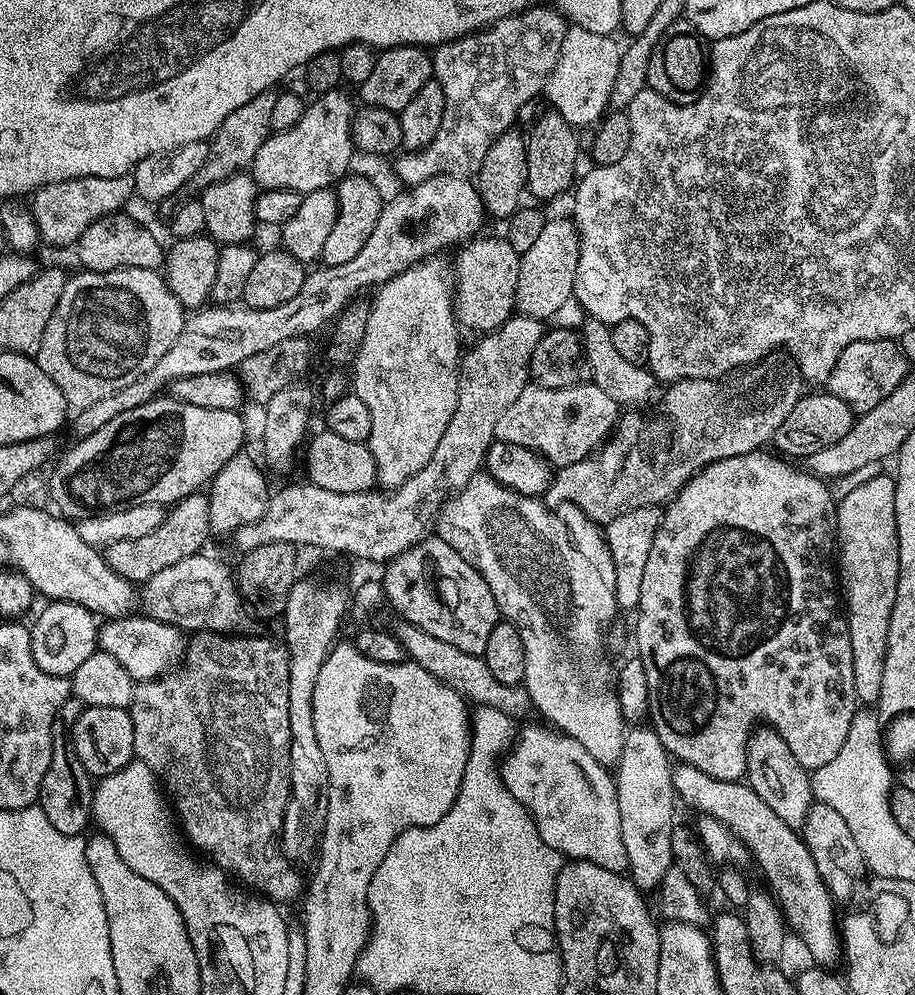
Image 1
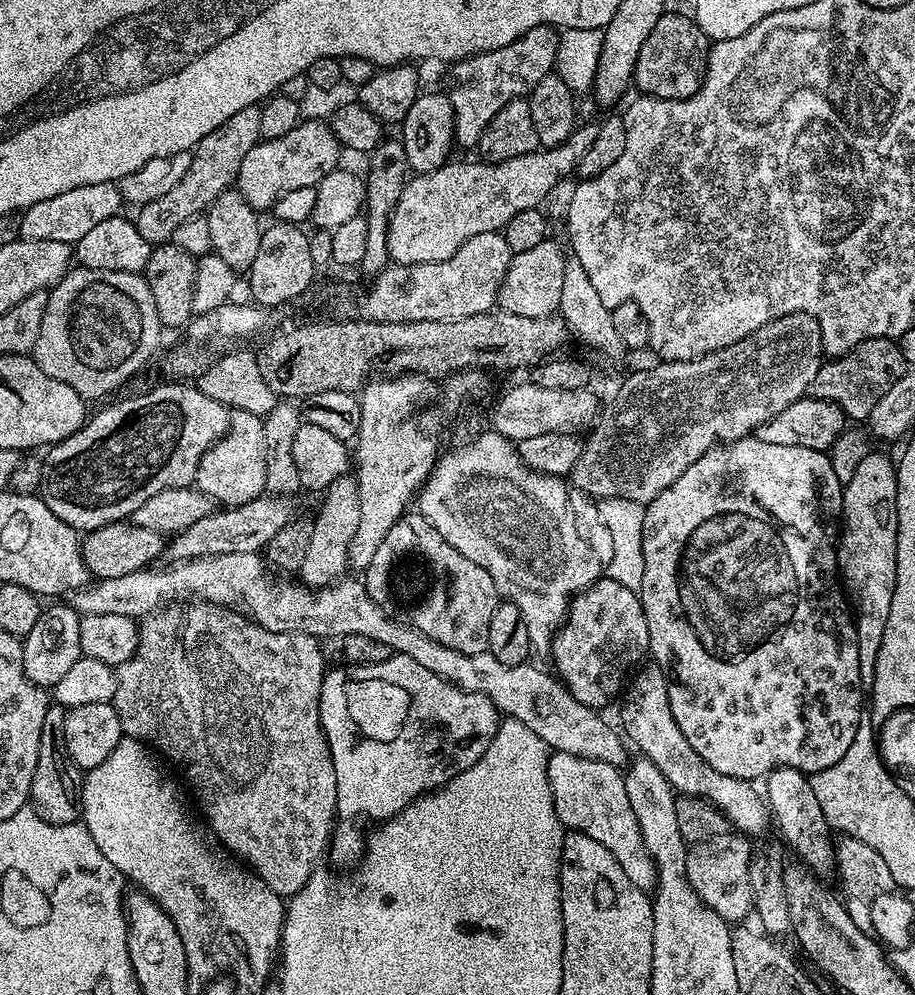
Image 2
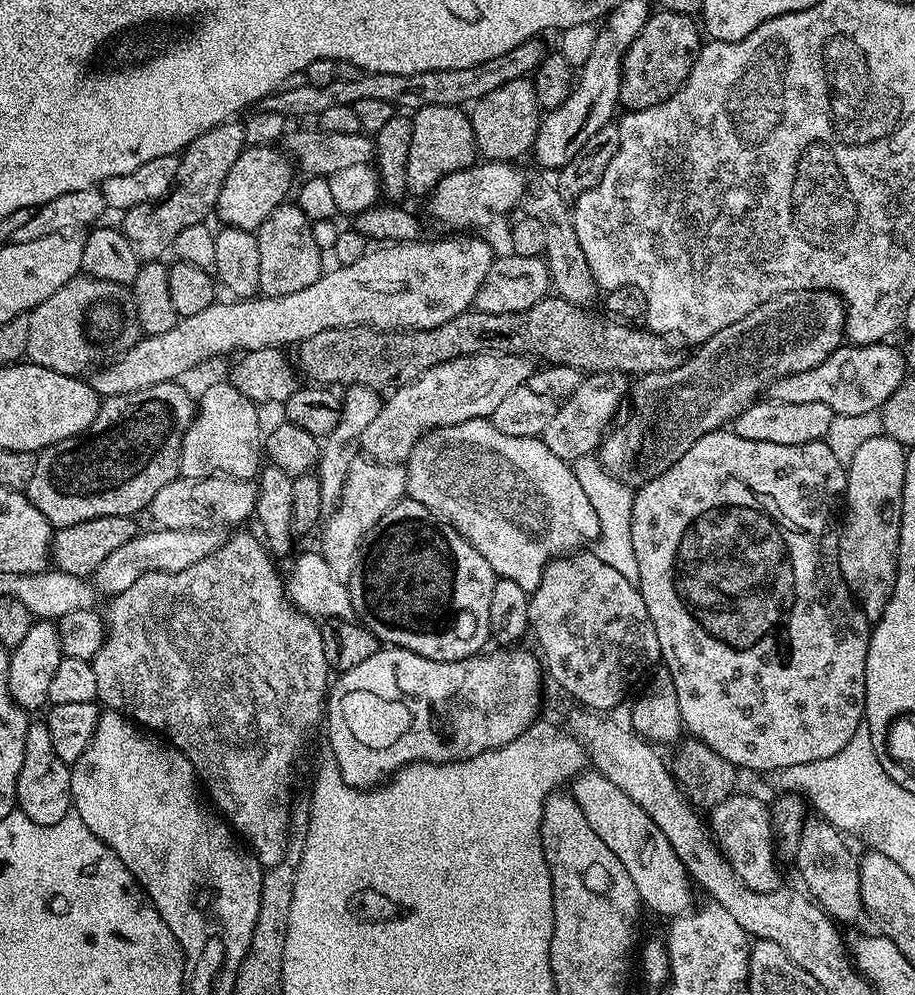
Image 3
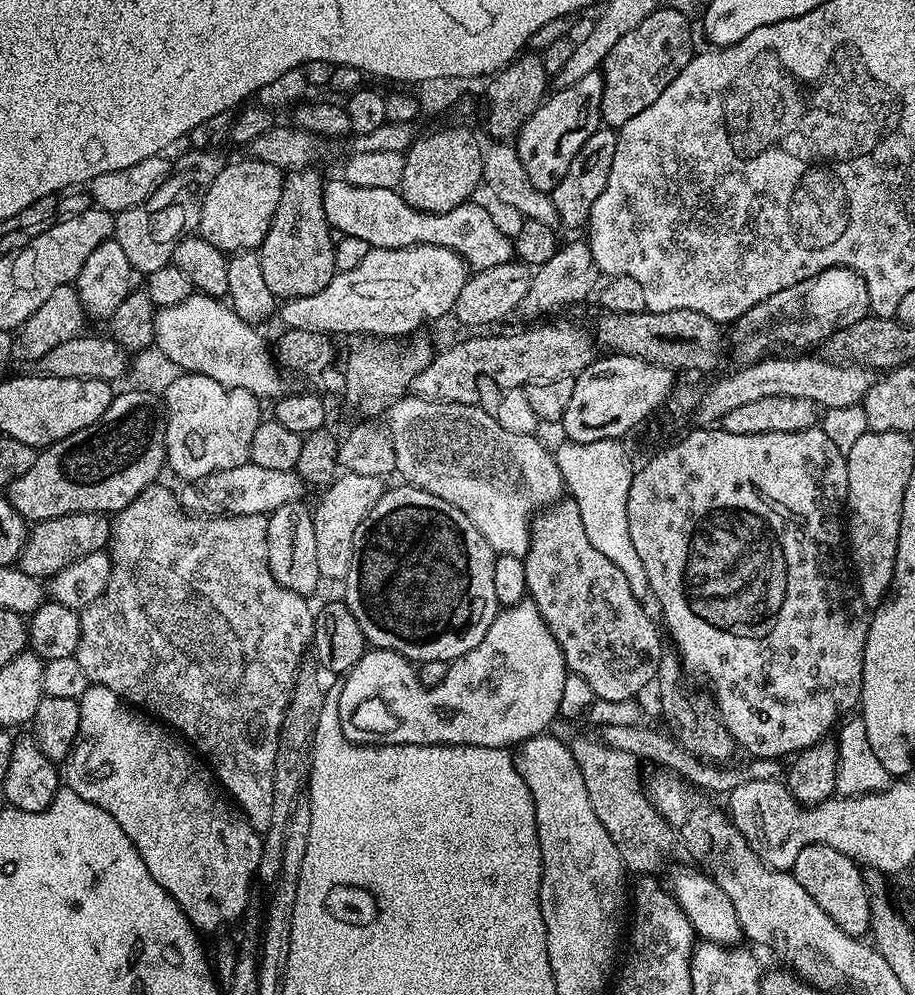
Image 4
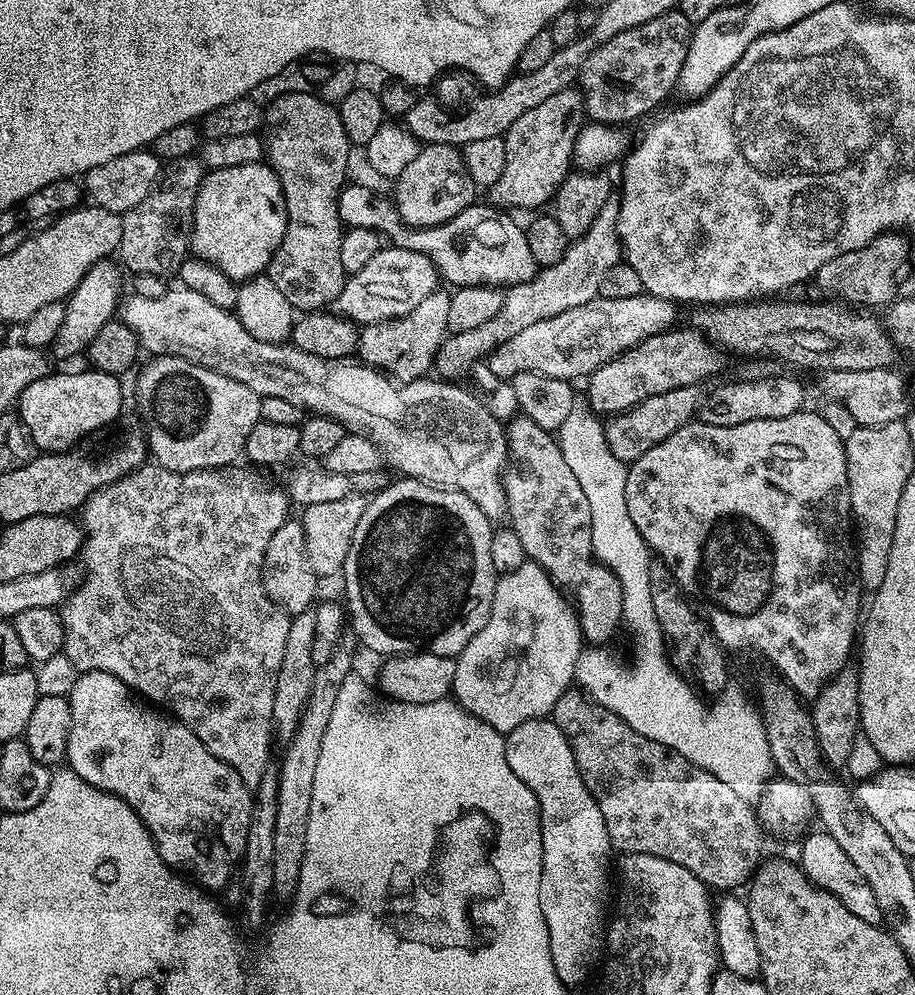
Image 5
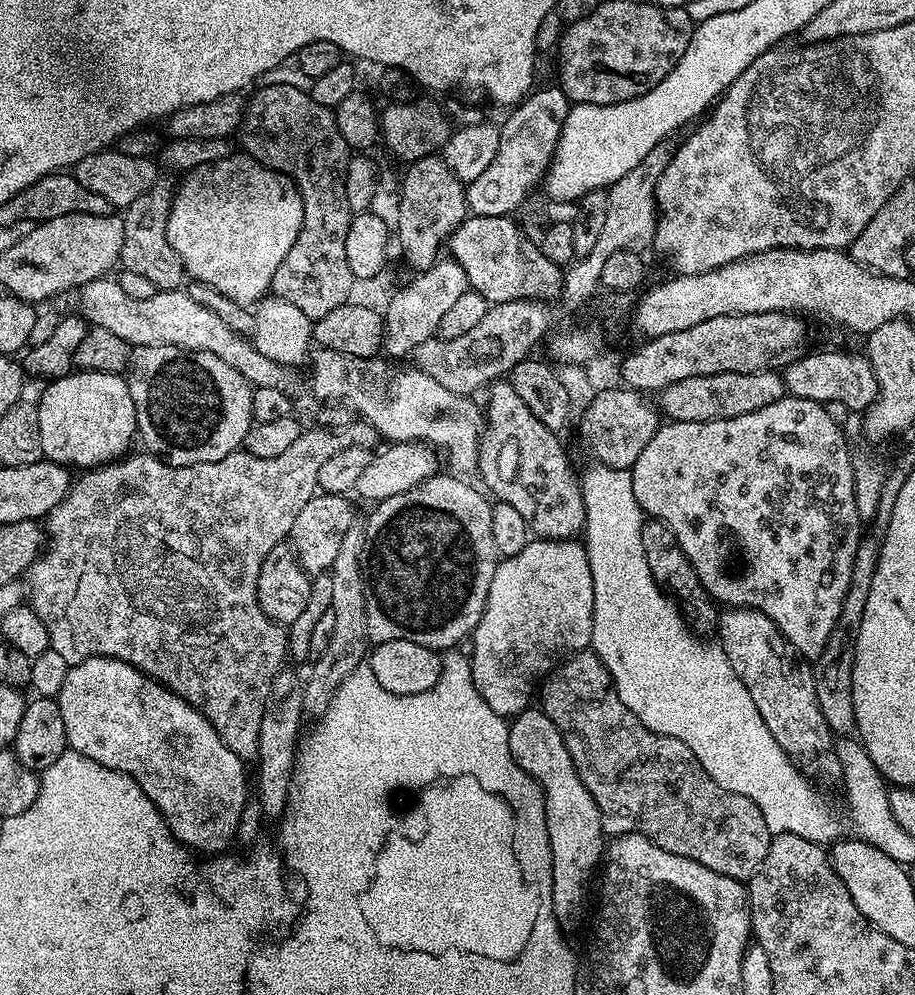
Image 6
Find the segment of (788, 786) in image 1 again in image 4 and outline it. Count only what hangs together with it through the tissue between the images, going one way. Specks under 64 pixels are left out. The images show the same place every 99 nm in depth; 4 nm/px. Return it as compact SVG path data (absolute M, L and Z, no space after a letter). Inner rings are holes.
M808 844L802 854L798 854L790 871L798 886L802 886L802 890L806 890L806 894L810 894L810 898L814 898L814 902L818 902L826 914L830 914L830 918L842 931L857 938L869 935L871 906L866 876L861 865L825 844Z

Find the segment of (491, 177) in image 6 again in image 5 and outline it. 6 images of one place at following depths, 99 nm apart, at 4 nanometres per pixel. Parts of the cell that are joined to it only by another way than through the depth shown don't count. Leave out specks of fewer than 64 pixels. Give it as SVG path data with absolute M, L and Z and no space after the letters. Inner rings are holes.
M576 86L546 98L546 102L534 106L534 110L526 110L503 135L506 166L502 166L502 174L498 174L498 182L494 182L490 190L491 203L504 210L514 207L543 209L543 204L545 207L551 201L570 174L574 164L572 151L585 123L584 94Z

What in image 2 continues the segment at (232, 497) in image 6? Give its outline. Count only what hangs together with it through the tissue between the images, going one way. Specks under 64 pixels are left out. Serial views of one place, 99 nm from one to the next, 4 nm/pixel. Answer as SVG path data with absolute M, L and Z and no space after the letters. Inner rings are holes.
M184 602L179 606L168 606L163 610L157 610L152 613L151 616L143 617L139 621L138 631L140 633L140 640L136 643L136 654L135 656L131 656L125 664L119 665L115 669L116 676L116 689L114 690L114 694L112 695L111 704L116 707L116 713L118 714L118 718L122 722L122 730L124 731L124 736L131 738L133 740L139 740L149 746L151 746L157 753L163 752L163 755L170 759L176 756L176 752L180 752L180 748L184 748L184 740L186 740L186 750L188 748L192 748L192 736L194 736L194 732L192 730L186 730L184 732L184 728L188 728L188 726L194 726L194 728L198 728L198 756L200 756L200 760L204 760L204 764L200 762L198 764L198 780L212 780L212 782L198 782L198 786L202 788L202 798L204 798L204 803L206 807L201 809L201 813L203 817L212 816L212 818L207 821L207 825L211 830L212 834L216 837L218 841L220 841L223 846L234 853L237 850L240 850L240 855L238 858L241 858L243 854L246 854L245 863L252 868L253 866L258 866L260 871L257 872L259 874L264 874L266 876L264 882L275 893L281 898L290 898L295 893L298 892L306 884L309 878L313 875L317 868L319 867L318 862L321 860L323 854L327 853L327 850L330 846L331 833L334 827L334 823L336 820L336 804L337 804L337 774L334 771L334 764L332 755L329 753L329 744L328 740L324 737L324 730L321 726L321 716L320 716L320 696L321 696L321 686L324 681L324 674L326 671L326 665L324 665L324 656L322 654L322 650L319 646L321 644L317 637L312 635L302 634L301 632L278 632L278 631L268 631L265 628L261 627L259 624L255 622L249 622L239 611L232 609L228 606L218 605L218 604L205 604L203 602Z

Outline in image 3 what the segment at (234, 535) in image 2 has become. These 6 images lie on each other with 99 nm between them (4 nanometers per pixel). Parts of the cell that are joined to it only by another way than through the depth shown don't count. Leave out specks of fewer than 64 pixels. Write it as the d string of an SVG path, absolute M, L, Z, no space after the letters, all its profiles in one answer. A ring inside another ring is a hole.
M161 528L151 530L152 532L141 531L130 542L118 546L102 566L94 573L94 587L97 593L116 595L125 592L142 574L147 572L181 572L194 562L202 562L202 558L213 556L222 543L222 536L216 530L170 530Z

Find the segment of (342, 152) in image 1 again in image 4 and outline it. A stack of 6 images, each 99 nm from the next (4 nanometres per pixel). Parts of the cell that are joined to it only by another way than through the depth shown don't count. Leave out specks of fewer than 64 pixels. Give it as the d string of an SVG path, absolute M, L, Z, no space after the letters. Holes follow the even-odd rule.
M243 159L233 164L232 161L225 163L210 190L206 190L206 198L200 203L198 213L198 234L225 254L259 249L266 238L266 230L270 230L274 210L278 210L278 198L282 198L285 177L282 169L270 162Z

